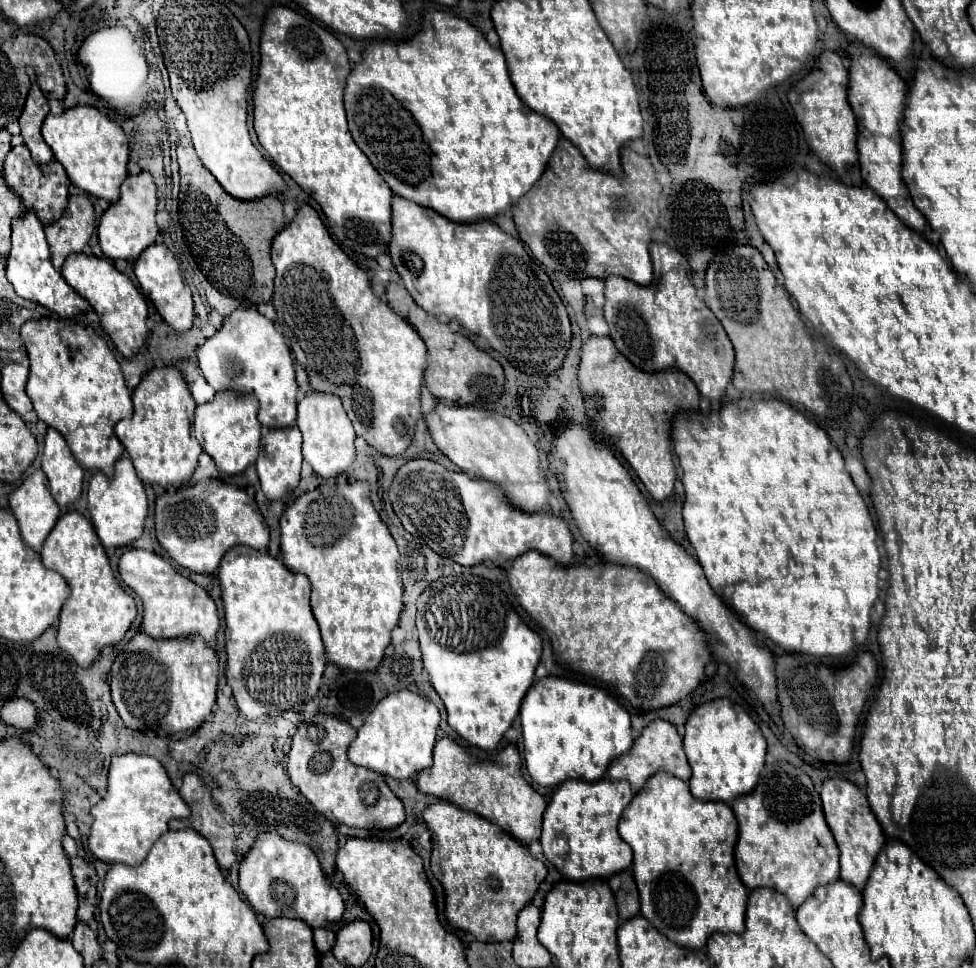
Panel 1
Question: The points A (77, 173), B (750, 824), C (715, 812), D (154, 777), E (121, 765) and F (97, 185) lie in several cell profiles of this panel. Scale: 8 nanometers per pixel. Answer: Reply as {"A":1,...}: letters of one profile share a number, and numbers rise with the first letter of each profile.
{"A":1,"B":2,"C":3,"D":4,"E":4,"F":1}

